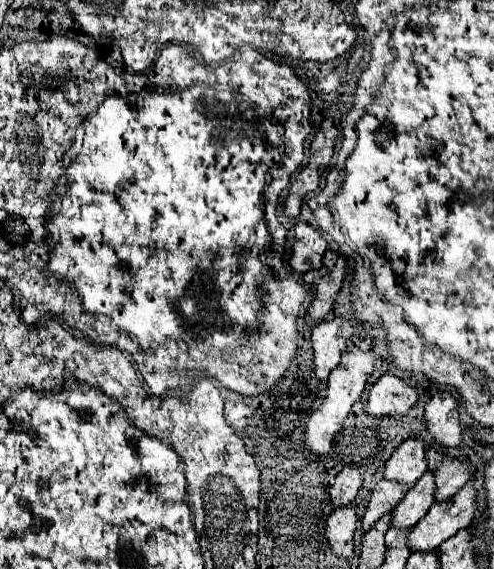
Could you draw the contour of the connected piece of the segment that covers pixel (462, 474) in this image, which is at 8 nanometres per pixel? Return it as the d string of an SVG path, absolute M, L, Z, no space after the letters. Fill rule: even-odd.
M434 447L426 449L428 469L436 475L436 501L442 501L446 497L452 497L466 481L472 477L472 465L468 459L458 459L452 455L444 455Z

